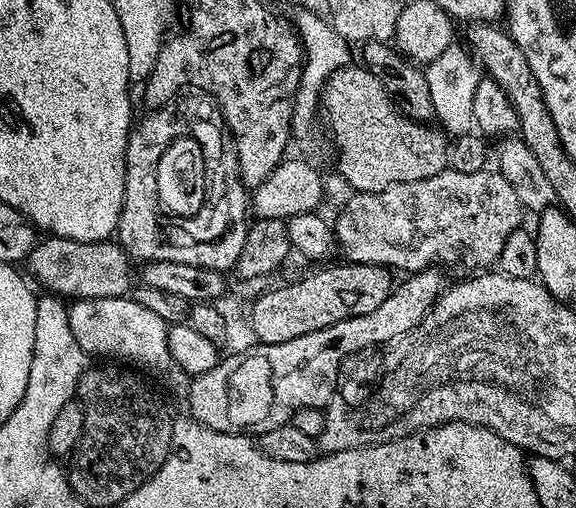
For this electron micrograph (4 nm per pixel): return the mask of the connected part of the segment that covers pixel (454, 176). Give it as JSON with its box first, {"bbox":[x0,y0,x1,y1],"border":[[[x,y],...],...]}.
{"bbox":[333,168,522,272],"border":[[[452,168],[429,179],[415,180],[411,183],[397,183],[382,191],[365,191],[369,199],[360,205],[354,195],[346,199],[346,204],[333,229],[336,241],[346,246],[354,261],[373,263],[392,268],[394,271],[416,272],[436,267],[446,257],[449,261],[462,262],[465,266],[493,268],[500,263],[501,253],[508,237],[522,229],[521,198],[515,188],[498,172],[464,174]]]}

